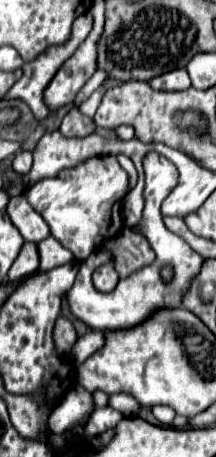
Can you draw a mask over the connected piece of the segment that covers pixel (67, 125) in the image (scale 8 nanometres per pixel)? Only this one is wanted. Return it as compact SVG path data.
M73 107L73 109L65 115L65 119L63 119L59 131L61 131L65 137L87 137L87 135L93 135L95 129L97 129L97 125L95 125L93 117L85 117L83 113L77 111L77 107Z

